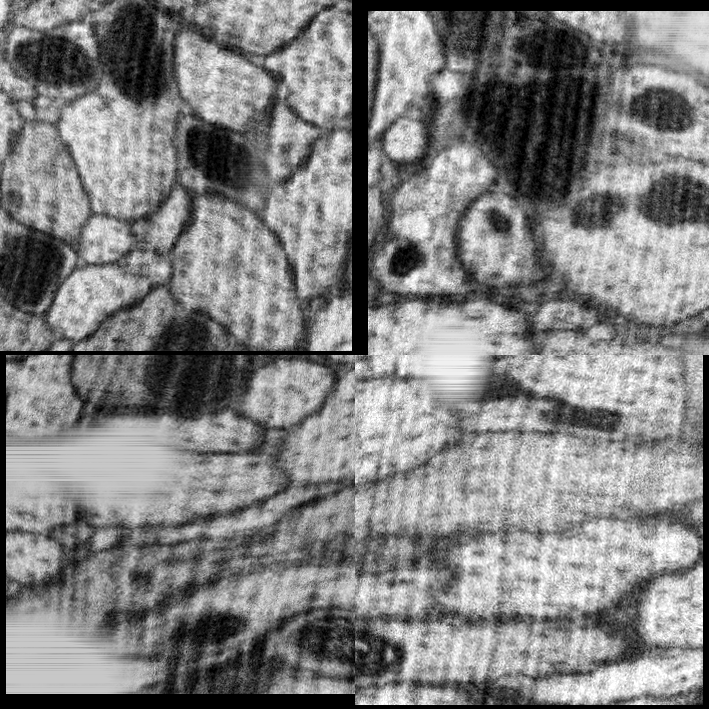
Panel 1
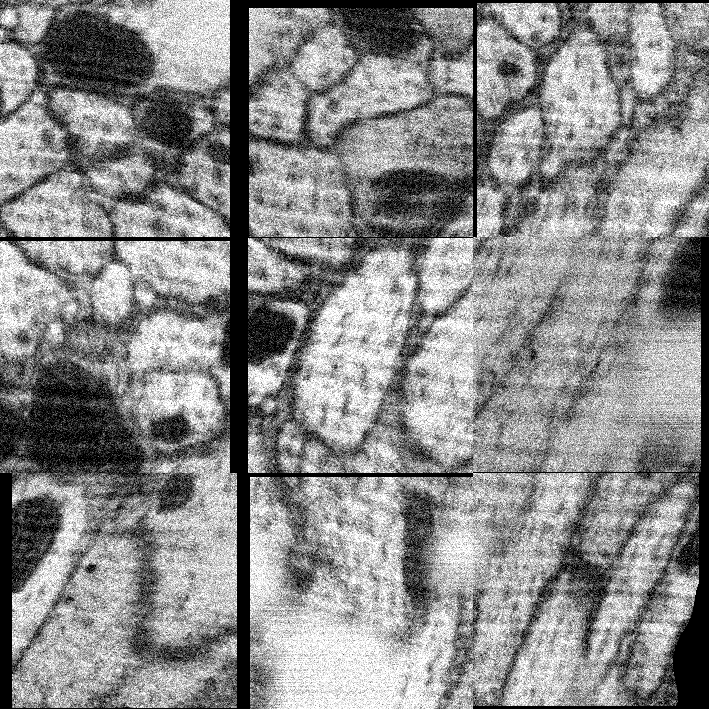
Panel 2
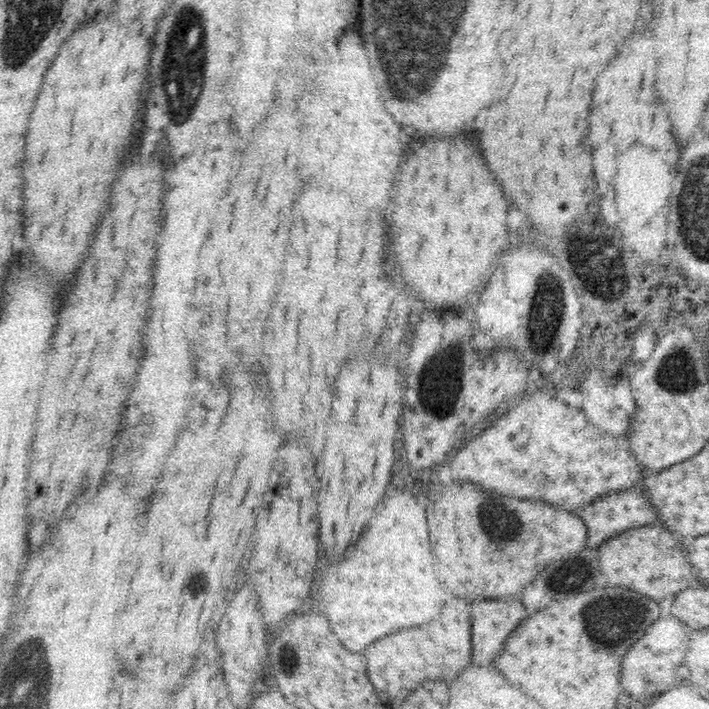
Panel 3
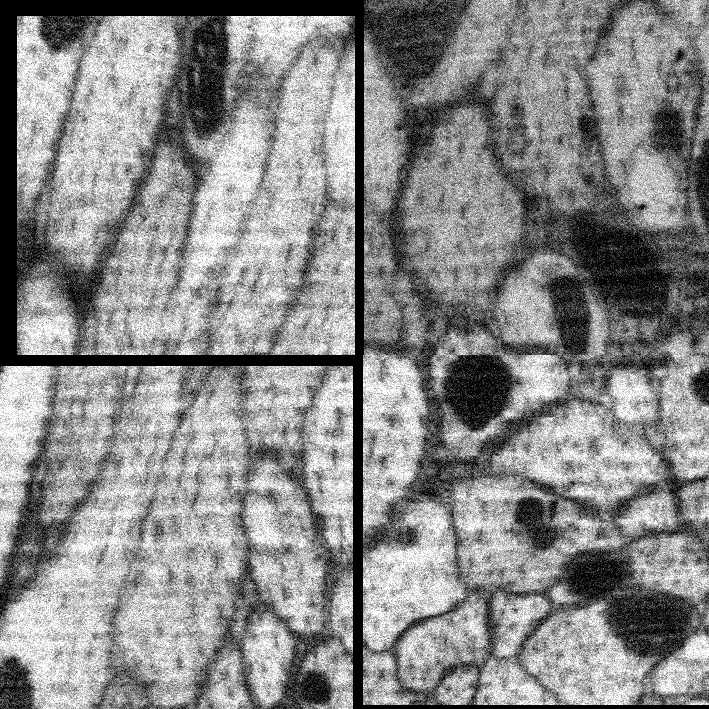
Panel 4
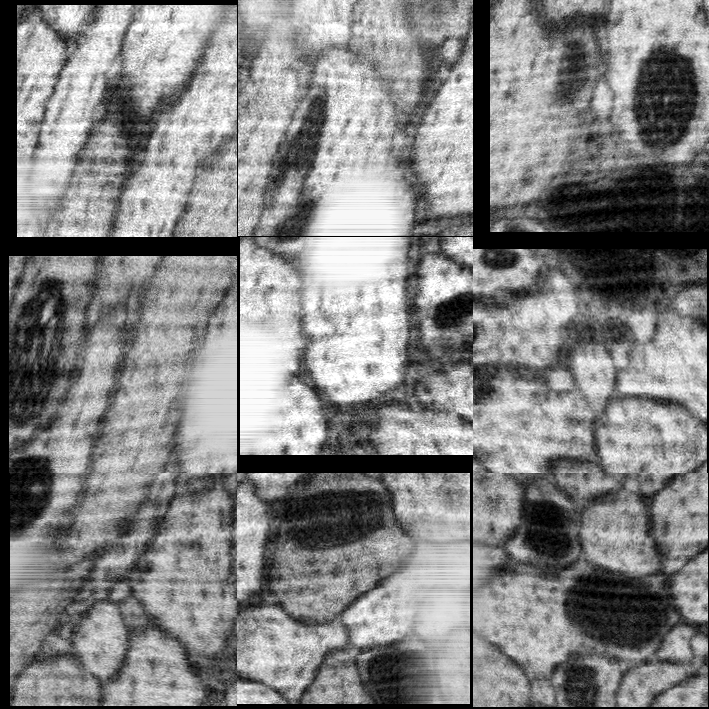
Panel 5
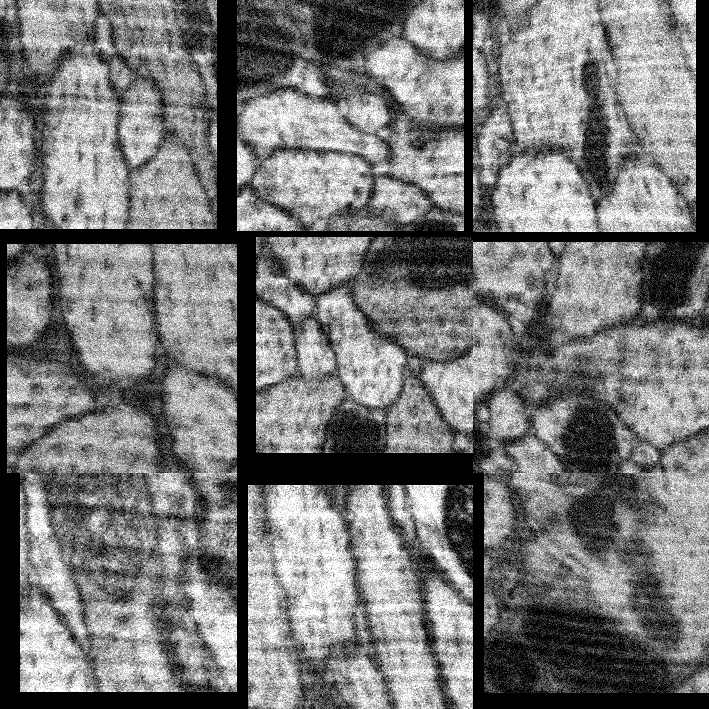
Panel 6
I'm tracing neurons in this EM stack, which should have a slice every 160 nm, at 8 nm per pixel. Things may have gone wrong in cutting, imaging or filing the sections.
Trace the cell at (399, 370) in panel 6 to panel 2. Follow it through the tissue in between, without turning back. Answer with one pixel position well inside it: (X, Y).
(378, 84)

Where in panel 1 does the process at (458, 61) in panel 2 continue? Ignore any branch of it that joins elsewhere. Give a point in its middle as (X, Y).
(38, 404)

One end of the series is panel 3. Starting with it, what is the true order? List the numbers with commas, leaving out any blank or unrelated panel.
3, 4, 2, 5, 1, 6

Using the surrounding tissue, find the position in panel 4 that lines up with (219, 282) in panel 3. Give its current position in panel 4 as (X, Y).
(240, 301)

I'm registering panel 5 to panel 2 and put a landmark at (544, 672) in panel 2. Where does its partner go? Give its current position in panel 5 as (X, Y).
(146, 77)

